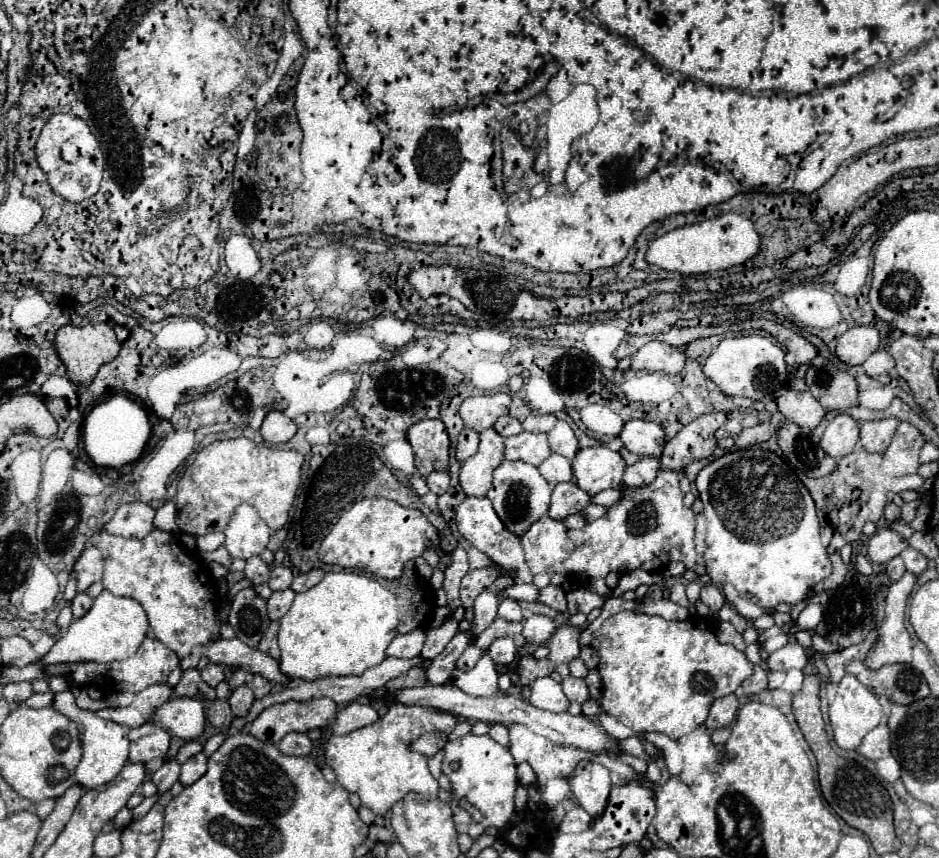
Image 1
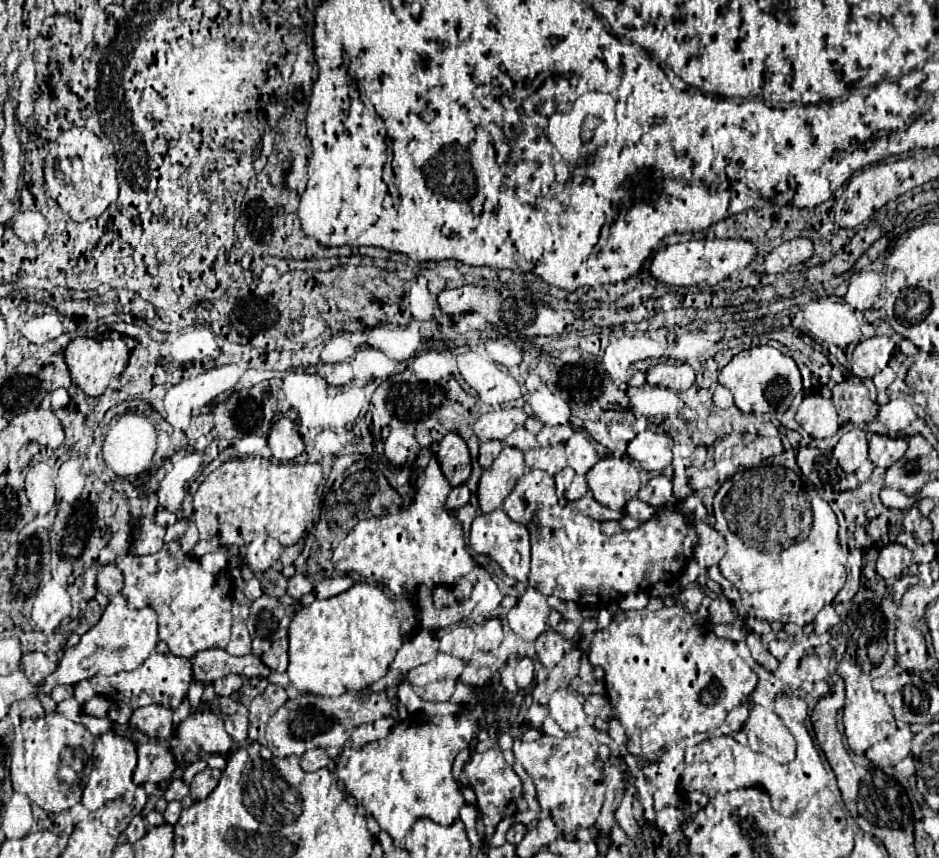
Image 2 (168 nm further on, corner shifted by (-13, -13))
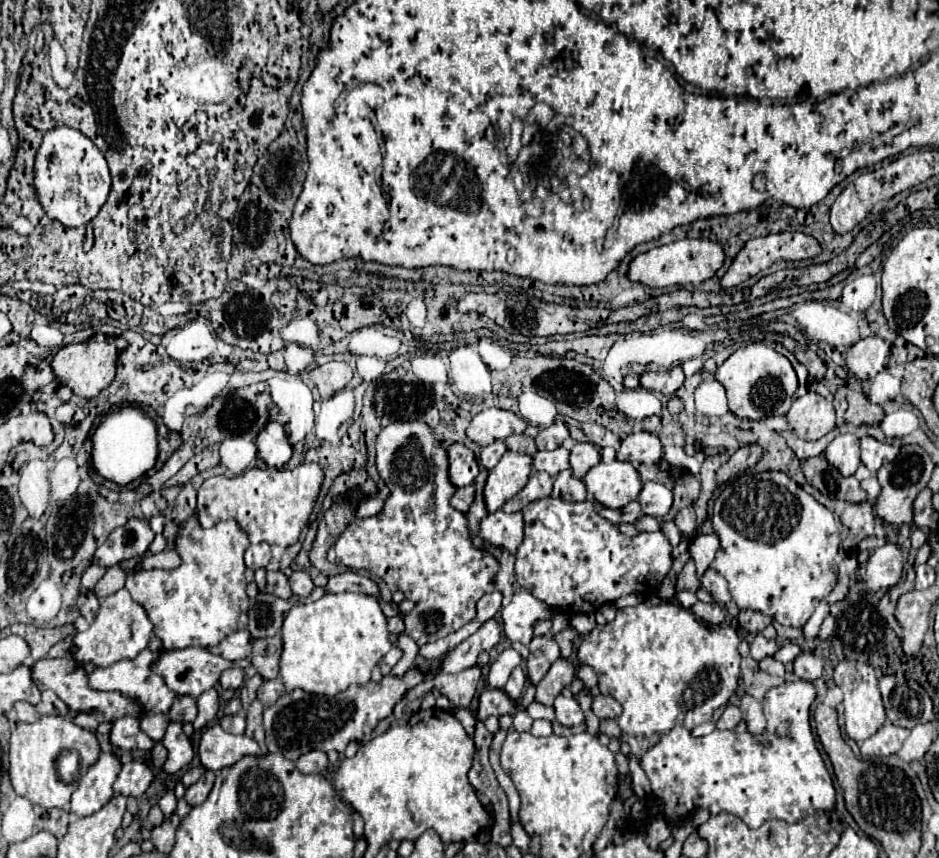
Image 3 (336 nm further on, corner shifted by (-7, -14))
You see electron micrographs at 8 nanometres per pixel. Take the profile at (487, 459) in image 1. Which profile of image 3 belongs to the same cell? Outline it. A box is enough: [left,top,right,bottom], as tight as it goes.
[485,451,531,513]

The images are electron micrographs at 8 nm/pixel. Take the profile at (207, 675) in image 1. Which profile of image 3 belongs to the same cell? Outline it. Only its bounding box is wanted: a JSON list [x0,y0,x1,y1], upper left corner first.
[219,667,245,689]

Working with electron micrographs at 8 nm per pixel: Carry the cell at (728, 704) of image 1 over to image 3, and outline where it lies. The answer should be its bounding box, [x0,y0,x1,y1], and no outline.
[717,705,741,729]

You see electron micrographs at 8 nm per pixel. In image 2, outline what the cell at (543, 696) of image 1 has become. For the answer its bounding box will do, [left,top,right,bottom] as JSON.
[549,688,587,734]

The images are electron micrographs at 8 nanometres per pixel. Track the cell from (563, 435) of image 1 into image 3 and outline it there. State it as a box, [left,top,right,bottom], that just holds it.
[571,443,601,479]

